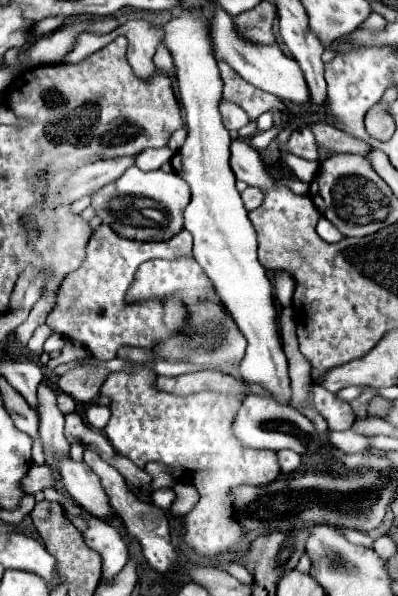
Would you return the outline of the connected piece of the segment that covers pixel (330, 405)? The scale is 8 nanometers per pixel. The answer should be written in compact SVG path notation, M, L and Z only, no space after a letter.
M312 384L312 404L328 422L328 430L348 430L354 424L354 412L348 402L338 400L336 394Z

